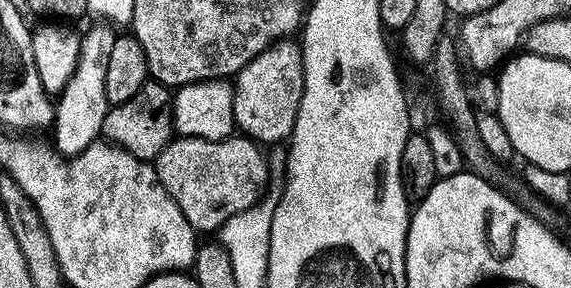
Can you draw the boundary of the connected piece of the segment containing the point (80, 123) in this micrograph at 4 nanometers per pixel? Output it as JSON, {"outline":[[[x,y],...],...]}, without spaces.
{"outline":[[[112,28],[93,29],[81,38],[81,57],[78,59],[77,70],[60,94],[56,102],[56,117],[51,126],[55,140],[55,148],[62,157],[75,157],[85,150],[91,142],[102,136],[103,119],[109,113],[111,104],[107,99],[104,76],[107,75],[108,56],[115,33]]]}

